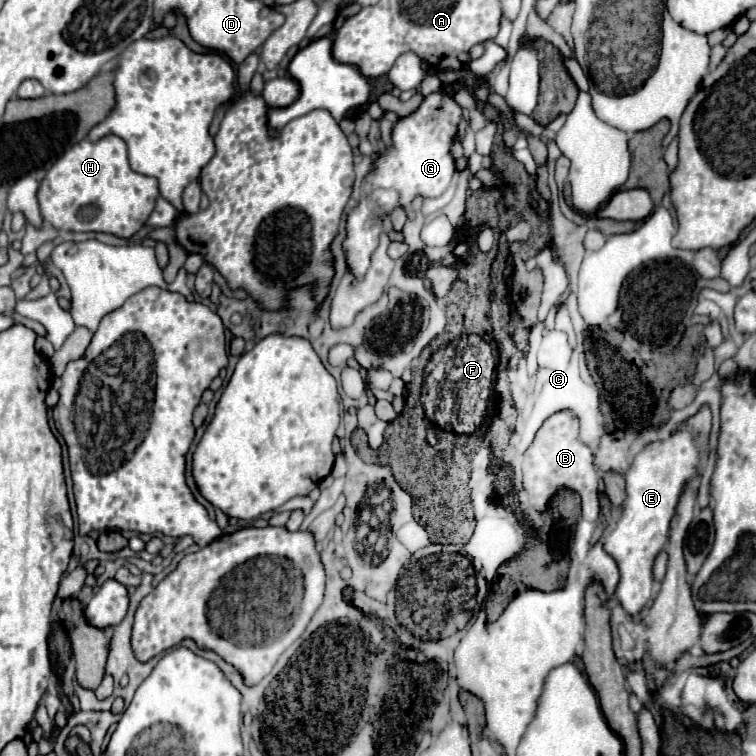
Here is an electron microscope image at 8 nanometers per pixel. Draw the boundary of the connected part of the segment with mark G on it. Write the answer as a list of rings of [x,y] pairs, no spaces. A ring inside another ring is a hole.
[[[444,86],[442,92],[430,94],[424,98],[420,108],[412,112],[408,118],[402,118],[400,124],[394,126],[392,140],[394,146],[382,152],[374,164],[374,172],[362,184],[362,200],[348,216],[348,236],[344,242],[344,250],[348,254],[348,266],[352,272],[362,278],[370,266],[370,256],[378,246],[378,234],[382,230],[382,216],[390,214],[394,206],[410,206],[412,198],[424,196],[434,198],[440,196],[456,168],[454,158],[450,156],[452,140],[458,132],[458,122],[462,118],[462,108],[450,96],[450,90]]]

